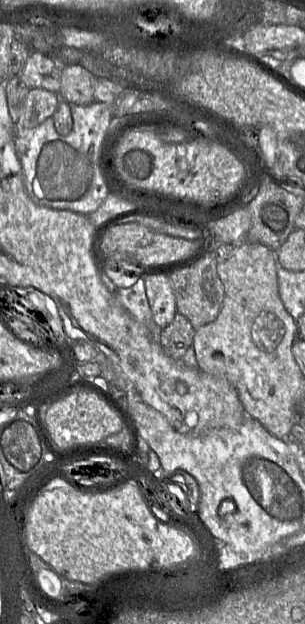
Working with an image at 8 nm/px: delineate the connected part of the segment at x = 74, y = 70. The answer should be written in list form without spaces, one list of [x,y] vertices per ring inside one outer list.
[[[80,65],[63,66],[60,99],[69,104],[89,105],[94,100],[96,77]]]

